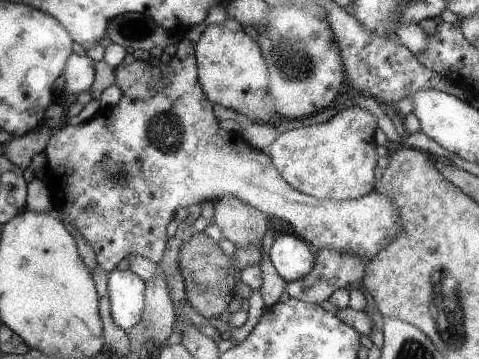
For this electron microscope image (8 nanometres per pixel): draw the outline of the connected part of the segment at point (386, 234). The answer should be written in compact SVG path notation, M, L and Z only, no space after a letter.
M178 36L177 49L172 58L163 65L154 66L148 64L146 60L134 60L130 64L118 64L114 67L115 84L121 89L122 97L114 107L100 108L96 115L92 116L88 121L71 126L66 124L58 129L52 130L52 135L48 138L45 145L45 177L43 181L49 189L49 197L51 201L51 212L55 214L64 224L72 224L80 235L92 246L95 253L97 265L102 270L109 273L115 269L116 264L126 257L128 254L134 254L146 258L150 262L159 262L160 256L164 249L167 248L165 243L165 229L168 222L173 219L175 211L180 207L187 207L190 204L202 203L205 201L212 202L220 196L226 194L238 198L254 209L260 210L268 215L268 218L277 218L286 221L291 225L292 231L302 238L309 241L316 249L326 248L327 250L335 249L340 251L352 251L354 254L362 255L366 259L370 259L376 255L392 238L401 234L399 226L399 215L393 203L387 197L377 194L374 191L368 192L365 196L354 198L353 200L329 200L318 199L306 194L300 193L294 189L289 182L286 182L277 168L273 165L272 158L265 154L262 150L256 150L252 146L248 147L238 132L224 133L218 127L218 121L214 119L215 113L212 113L212 103L206 101L203 89L200 89L200 82L197 78L197 60L196 60L196 43L187 40L182 36Z

